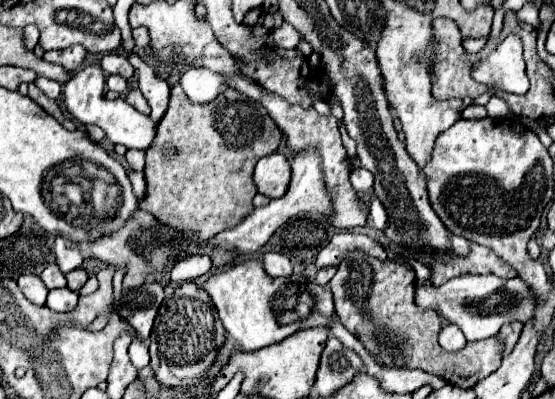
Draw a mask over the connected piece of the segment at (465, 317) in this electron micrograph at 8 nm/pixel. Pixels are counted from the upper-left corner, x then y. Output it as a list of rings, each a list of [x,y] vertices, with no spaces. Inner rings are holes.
[[[464,274],[450,278],[442,286],[416,288],[416,304],[422,308],[434,308],[444,320],[456,324],[466,340],[484,340],[496,336],[504,324],[532,322],[536,312],[536,294],[524,280],[516,278],[500,278],[492,274]]]

